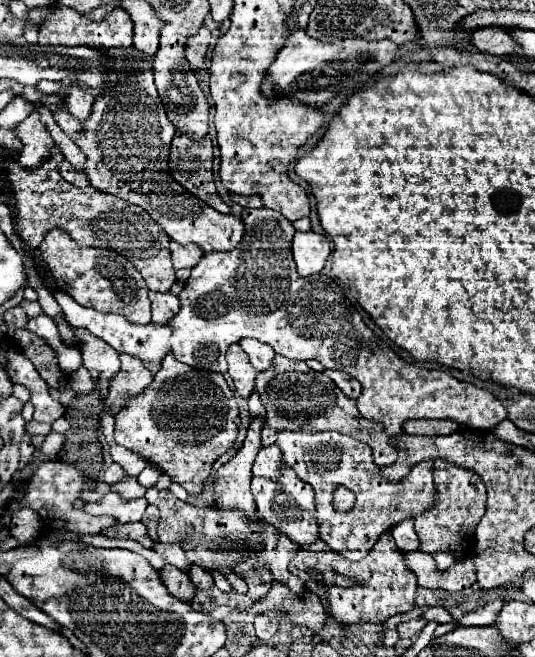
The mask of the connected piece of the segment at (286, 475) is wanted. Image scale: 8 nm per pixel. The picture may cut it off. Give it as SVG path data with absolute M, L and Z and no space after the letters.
M285 466L279 480L253 478L251 480L251 490L253 490L253 498L257 502L259 516L263 520L267 520L267 524L275 526L279 532L287 534L287 538L293 544L297 544L299 548L305 548L305 546L311 546L319 540L317 518L315 518L315 492L307 482L303 482L295 474L293 468Z

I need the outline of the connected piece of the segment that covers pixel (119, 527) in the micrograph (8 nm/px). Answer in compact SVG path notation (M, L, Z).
M135 522L135 524L115 524L115 526L107 528L103 534L115 536L115 538L133 538L133 540L141 542L145 548L151 548L151 542L153 542L147 534L147 528L139 522Z

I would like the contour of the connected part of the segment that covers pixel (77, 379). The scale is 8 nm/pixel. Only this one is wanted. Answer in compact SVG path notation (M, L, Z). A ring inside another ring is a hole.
M81 366L79 370L75 370L71 374L69 384L77 394L89 394L95 388L95 382L93 382L93 378L91 378L91 374L89 374L89 370L85 366Z

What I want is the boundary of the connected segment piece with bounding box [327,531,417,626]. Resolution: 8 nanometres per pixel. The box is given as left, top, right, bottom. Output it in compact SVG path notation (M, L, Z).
M390 531L384 532L374 544L367 556L359 562L347 562L345 558L337 558L333 564L337 574L343 574L357 584L357 592L345 592L339 596L329 596L327 616L337 624L351 626L359 622L385 622L389 616L399 612L409 612L415 606L415 588L417 578L411 570L403 570L403 554L399 552Z

